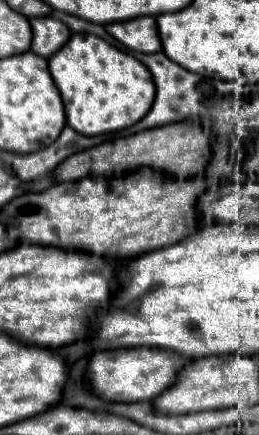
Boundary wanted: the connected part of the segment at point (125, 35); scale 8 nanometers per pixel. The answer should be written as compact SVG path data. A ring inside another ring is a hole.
M140 17L140 19L130 19L124 23L110 23L106 31L126 45L132 51L138 53L158 53L162 51L162 43L158 37L158 27L154 17Z

